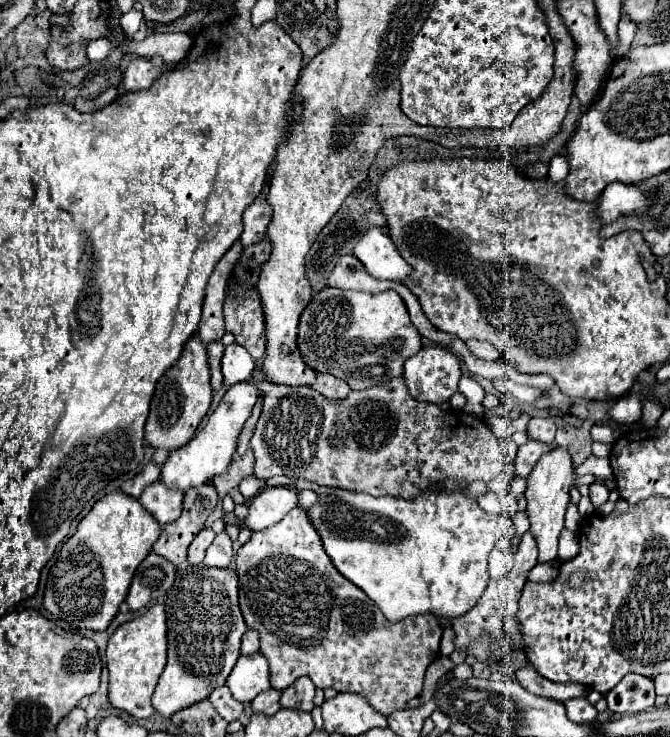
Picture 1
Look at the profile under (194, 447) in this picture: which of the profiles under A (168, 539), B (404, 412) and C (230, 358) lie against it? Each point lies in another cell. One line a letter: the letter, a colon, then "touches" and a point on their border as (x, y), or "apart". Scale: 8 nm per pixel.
A: touches (197, 486)
B: touches (256, 387)
C: touches (240, 381)

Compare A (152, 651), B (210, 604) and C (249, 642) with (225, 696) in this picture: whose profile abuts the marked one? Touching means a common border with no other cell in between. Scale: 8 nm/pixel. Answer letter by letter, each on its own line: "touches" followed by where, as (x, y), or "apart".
A: apart
B: touches (214, 689)
C: apart

